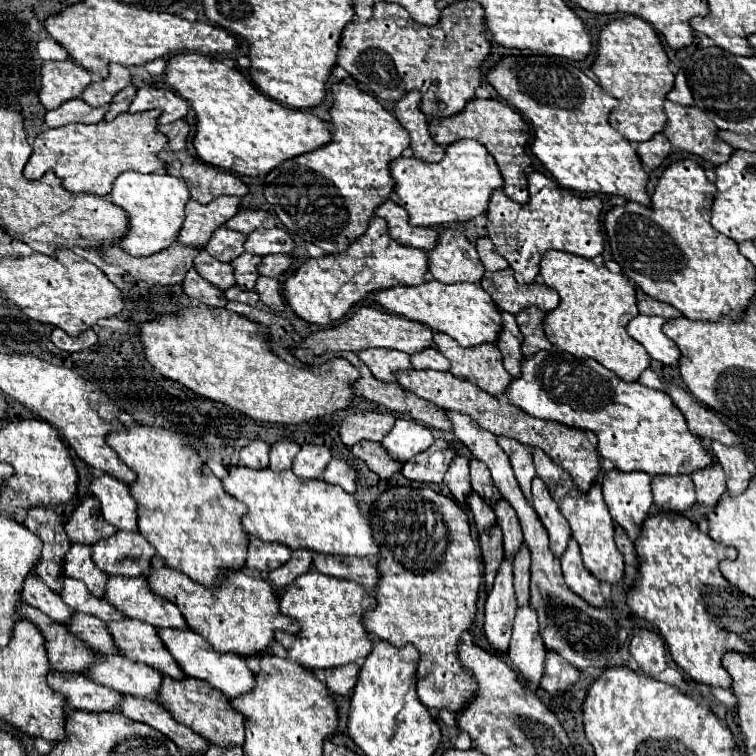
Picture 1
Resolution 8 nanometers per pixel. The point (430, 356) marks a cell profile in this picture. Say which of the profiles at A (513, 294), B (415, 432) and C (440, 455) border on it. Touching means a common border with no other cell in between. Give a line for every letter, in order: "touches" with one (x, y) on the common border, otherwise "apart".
A: apart
B: apart
C: apart

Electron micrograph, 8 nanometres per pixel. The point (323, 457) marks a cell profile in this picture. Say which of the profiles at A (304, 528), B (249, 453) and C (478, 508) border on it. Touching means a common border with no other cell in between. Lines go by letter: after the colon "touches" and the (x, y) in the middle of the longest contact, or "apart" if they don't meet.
A: touches (302, 477)
B: apart
C: apart

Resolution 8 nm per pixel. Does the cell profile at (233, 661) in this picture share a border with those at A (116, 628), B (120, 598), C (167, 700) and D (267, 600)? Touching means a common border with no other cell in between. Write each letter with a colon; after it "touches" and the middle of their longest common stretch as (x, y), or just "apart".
A: touches (171, 654)
B: touches (174, 628)
C: touches (209, 685)
D: touches (212, 645)

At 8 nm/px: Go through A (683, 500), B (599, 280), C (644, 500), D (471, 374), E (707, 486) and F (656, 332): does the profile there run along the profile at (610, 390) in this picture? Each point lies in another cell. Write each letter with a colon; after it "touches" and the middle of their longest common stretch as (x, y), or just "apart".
A: touches (671, 476)
B: touches (598, 362)
C: touches (634, 472)
D: touches (507, 386)
E: touches (702, 469)
F: apart

